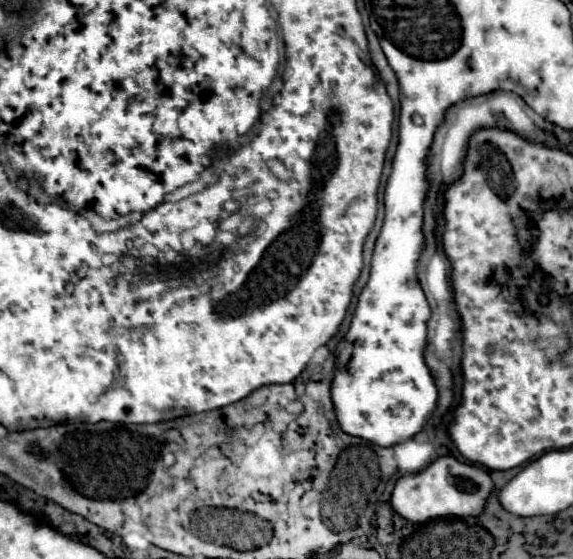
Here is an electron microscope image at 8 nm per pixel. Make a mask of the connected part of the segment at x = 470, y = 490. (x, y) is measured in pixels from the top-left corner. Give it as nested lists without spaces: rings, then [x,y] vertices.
[[[439,457],[427,469],[401,477],[393,489],[391,505],[399,515],[403,515],[407,521],[413,523],[425,523],[429,519],[449,517],[449,515],[477,517],[483,513],[493,489],[495,485],[485,469],[461,463],[455,457]]]

